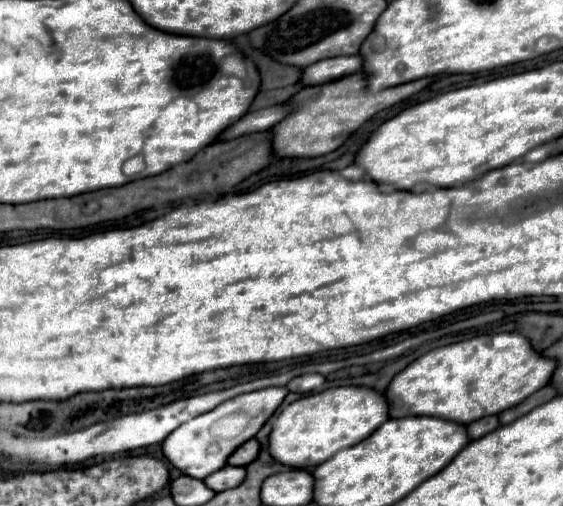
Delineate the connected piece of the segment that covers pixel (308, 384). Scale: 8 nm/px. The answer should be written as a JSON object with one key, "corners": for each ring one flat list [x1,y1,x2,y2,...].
{"corners":[[301,374,297,378,293,378,287,384,289,392,299,392,299,394,307,394,307,392,315,392,325,384,325,376,321,374]]}

